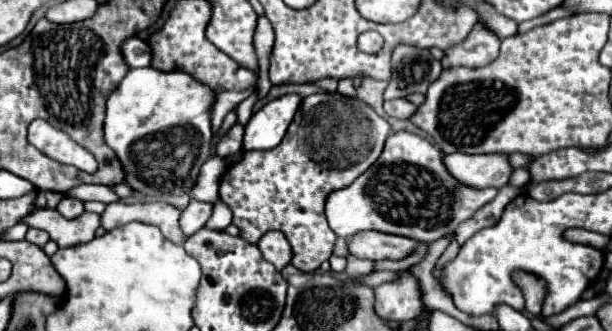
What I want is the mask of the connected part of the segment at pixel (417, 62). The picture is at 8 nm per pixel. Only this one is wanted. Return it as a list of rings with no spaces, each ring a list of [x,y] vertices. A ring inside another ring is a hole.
[[[399,45],[393,51],[393,77],[385,89],[385,99],[405,97],[407,93],[425,93],[441,75],[441,61],[433,59],[427,49]]]

